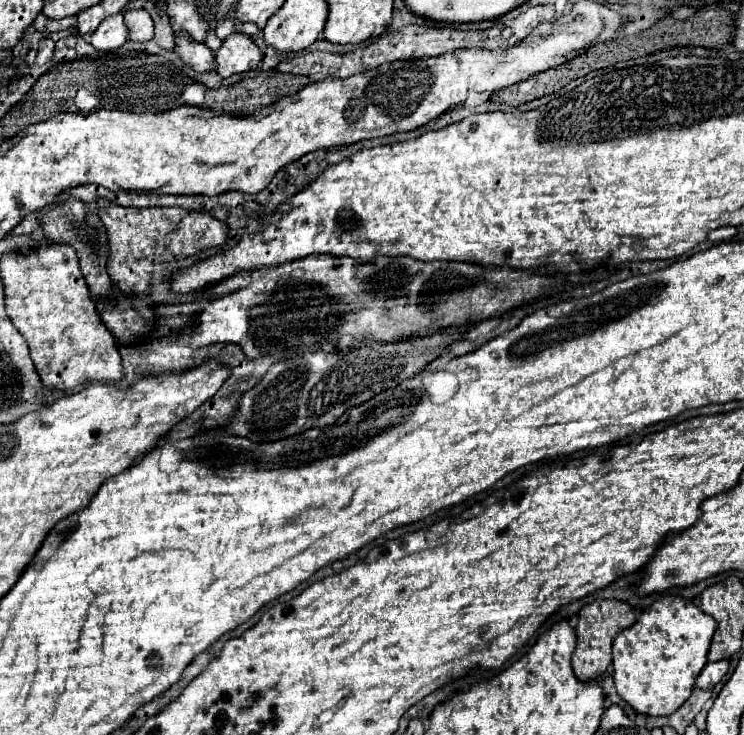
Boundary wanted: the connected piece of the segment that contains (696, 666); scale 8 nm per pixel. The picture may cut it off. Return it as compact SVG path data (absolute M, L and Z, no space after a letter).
M669 595L655 601L631 629L625 629L613 641L613 679L619 697L643 715L675 713L689 699L695 679L707 663L715 629L715 619L689 599Z

